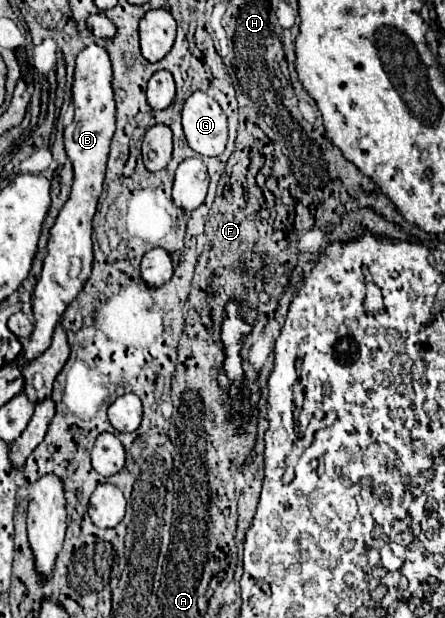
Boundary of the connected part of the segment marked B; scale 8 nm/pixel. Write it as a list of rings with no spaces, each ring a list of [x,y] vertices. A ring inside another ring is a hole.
[[[88,44],[76,58],[76,72],[72,84],[72,104],[74,120],[64,130],[66,154],[74,168],[74,182],[66,204],[62,206],[54,226],[50,228],[50,238],[46,246],[46,258],[42,274],[34,290],[34,332],[26,344],[26,362],[40,356],[52,340],[52,332],[60,322],[66,306],[78,296],[84,282],[92,272],[92,218],[96,212],[96,202],[102,192],[106,160],[110,152],[110,140],[114,136],[114,92],[112,92],[112,64],[108,52],[98,44]],[[80,258],[82,270],[76,278],[68,276],[70,260]]]

